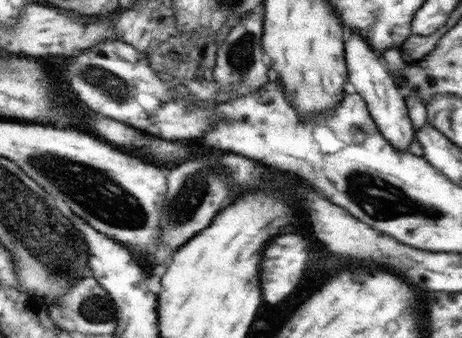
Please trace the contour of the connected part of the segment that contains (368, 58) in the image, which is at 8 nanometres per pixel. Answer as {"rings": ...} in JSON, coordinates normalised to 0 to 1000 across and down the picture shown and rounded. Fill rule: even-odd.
{"rings":[[[764,89],[764,101],[747,101],[747,107],[760,107],[747,118],[745,130],[755,243],[768,257],[768,272],[790,293],[803,349],[829,405],[855,441],[881,447],[898,408],[898,385],[894,361],[885,349],[879,287],[866,272],[851,222],[835,195],[829,195],[829,160],[825,151],[803,142],[790,124],[790,112],[781,112],[777,89]]]}

